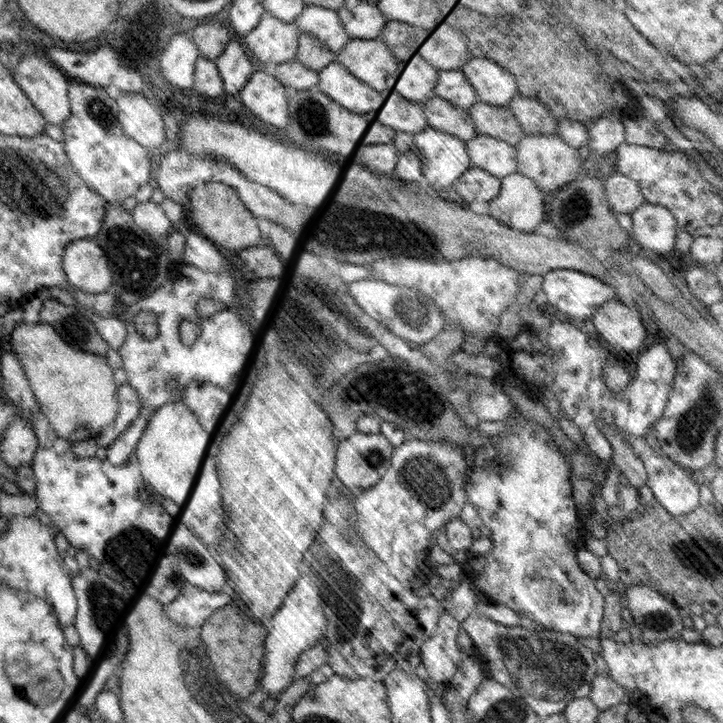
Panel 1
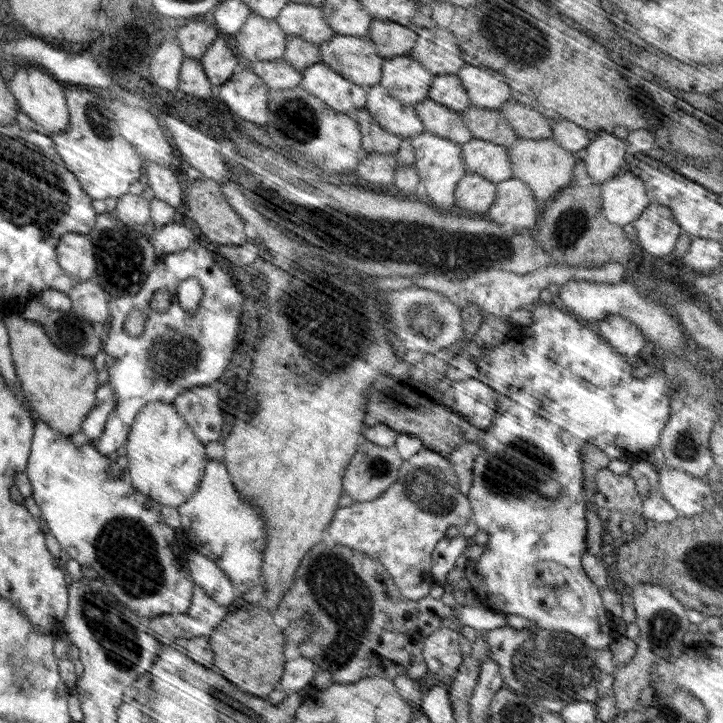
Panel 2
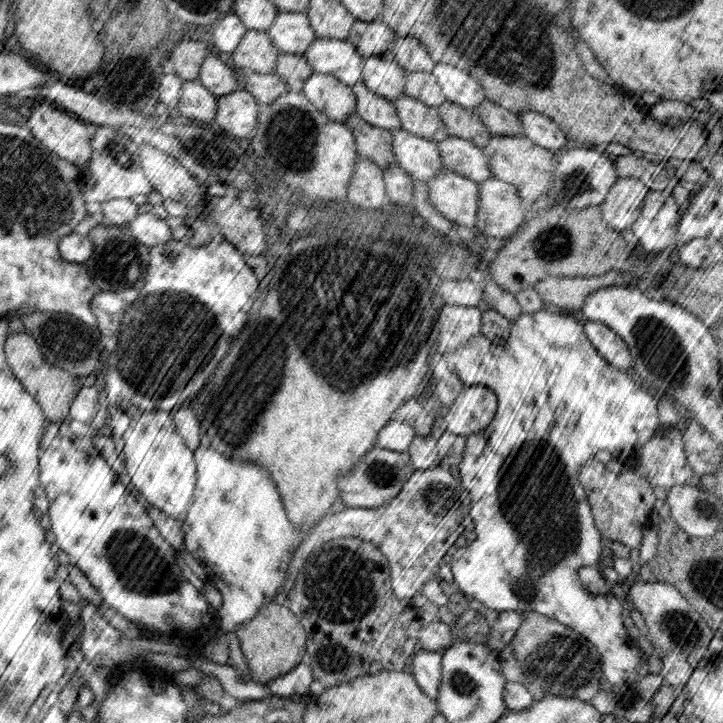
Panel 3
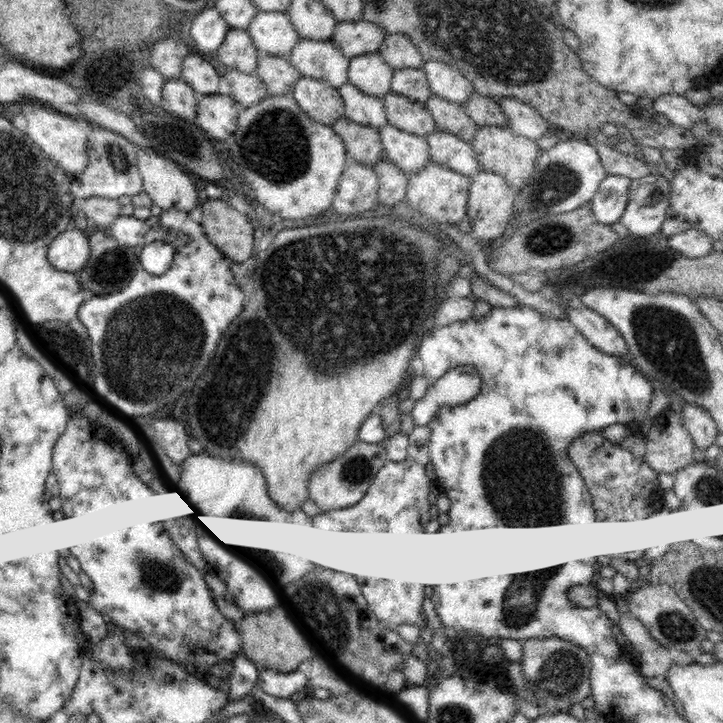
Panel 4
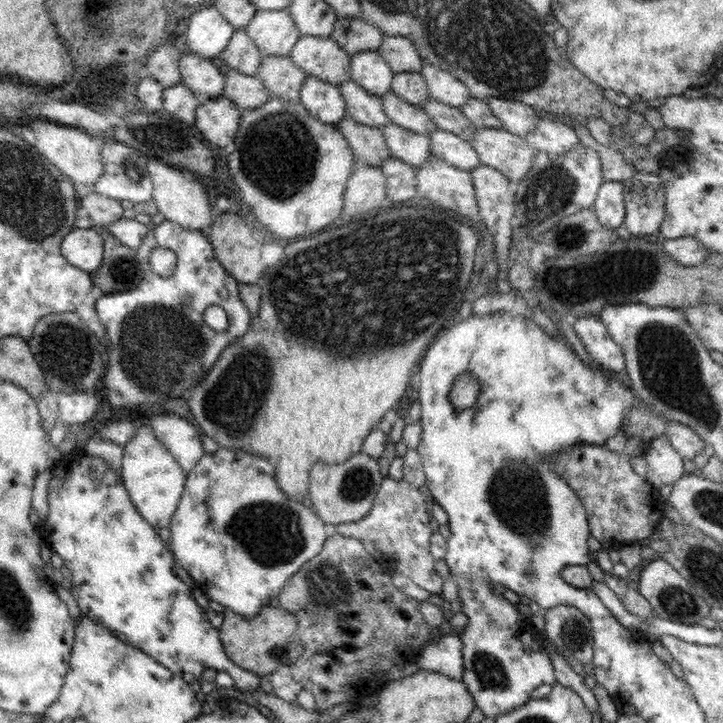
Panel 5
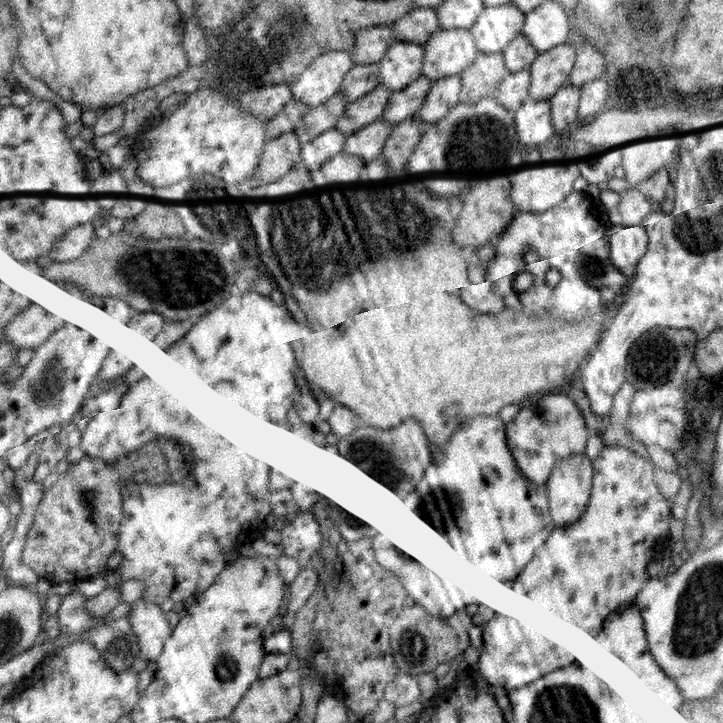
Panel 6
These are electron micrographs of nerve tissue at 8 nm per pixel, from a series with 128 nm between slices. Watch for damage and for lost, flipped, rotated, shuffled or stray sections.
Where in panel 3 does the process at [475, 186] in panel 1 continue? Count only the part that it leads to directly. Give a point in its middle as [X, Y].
[456, 199]

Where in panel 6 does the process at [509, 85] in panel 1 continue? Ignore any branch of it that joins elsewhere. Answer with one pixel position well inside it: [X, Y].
[323, 79]

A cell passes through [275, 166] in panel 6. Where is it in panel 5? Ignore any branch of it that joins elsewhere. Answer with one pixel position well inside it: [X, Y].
[511, 156]

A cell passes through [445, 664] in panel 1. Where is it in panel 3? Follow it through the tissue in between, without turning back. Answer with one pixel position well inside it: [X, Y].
[433, 636]

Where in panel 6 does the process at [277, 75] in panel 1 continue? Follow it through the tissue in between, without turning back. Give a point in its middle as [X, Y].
[514, 92]

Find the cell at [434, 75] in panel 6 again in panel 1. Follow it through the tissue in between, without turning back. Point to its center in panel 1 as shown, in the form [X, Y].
[369, 61]

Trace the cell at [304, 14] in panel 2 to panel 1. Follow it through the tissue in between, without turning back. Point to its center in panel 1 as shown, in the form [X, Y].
[325, 25]

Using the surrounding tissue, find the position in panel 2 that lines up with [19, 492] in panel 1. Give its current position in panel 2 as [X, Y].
[12, 488]

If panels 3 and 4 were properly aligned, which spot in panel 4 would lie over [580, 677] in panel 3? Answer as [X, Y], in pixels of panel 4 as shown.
[573, 690]

